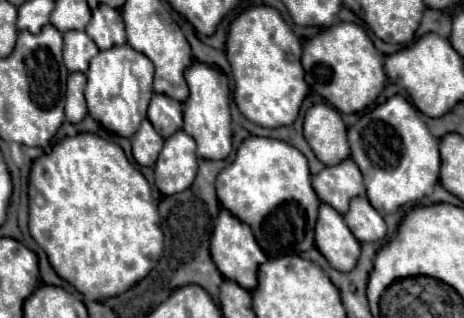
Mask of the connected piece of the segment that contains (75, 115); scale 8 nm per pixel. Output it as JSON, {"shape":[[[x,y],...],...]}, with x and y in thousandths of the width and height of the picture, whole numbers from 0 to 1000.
{"shape":[[[155,226],[144,248],[142,270],[142,374],[155,390],[168,390],[185,358],[185,314],[181,314],[181,264],[185,239],[177,226]]]}

